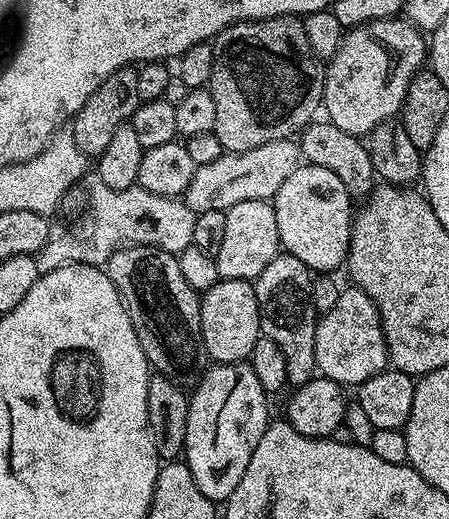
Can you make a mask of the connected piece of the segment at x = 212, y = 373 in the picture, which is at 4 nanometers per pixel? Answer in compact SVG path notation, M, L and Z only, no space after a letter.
M249 361L213 363L197 380L189 395L183 462L191 469L203 497L224 501L235 493L259 437L269 428L269 399Z

